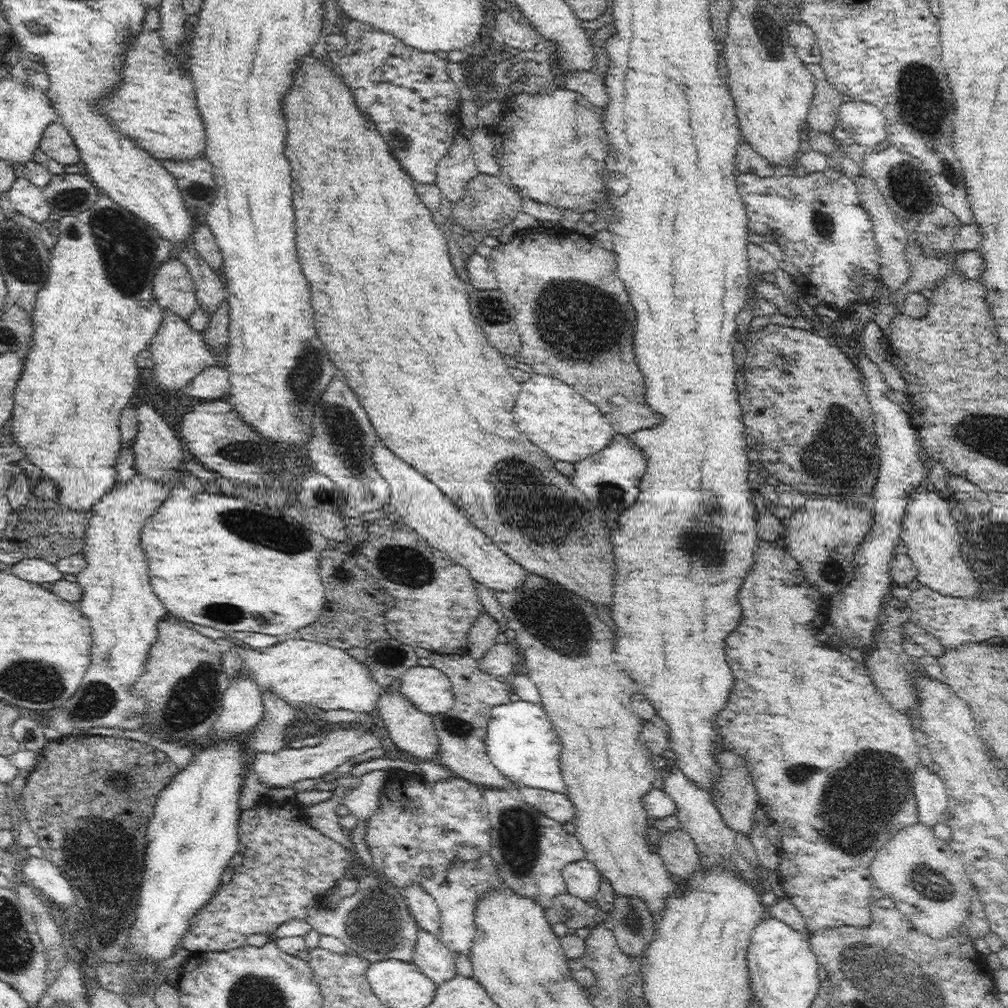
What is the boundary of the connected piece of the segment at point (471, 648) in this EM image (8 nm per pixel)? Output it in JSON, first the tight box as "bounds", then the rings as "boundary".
{"bounds":[466,613,500,660],"boundary":[[[488,613],[480,616],[480,620],[468,636],[466,654],[476,660],[482,660],[496,644],[496,638],[500,634],[498,628],[499,623]]]}

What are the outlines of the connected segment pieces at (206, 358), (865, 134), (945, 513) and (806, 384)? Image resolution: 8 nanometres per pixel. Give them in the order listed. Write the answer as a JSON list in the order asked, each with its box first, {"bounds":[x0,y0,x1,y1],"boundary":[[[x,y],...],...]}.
[{"bounds":[148,309,227,394],"boundary":[[[165,309],[164,314],[158,334],[148,346],[154,357],[153,374],[158,386],[168,394],[180,394],[180,388],[204,370],[227,368],[226,358],[211,353],[203,341],[203,333],[194,330],[186,321],[187,318],[176,314],[172,309]]]},{"bounds":[839,99,887,147],"boundary":[[[850,99],[842,102],[839,106],[840,128],[847,132],[847,136],[854,140],[854,143],[874,147],[887,138],[885,130],[886,117],[882,111],[871,102]]]},{"bounds":[901,488,982,600],"boundary":[[[930,488],[916,492],[915,500],[908,507],[906,518],[904,518],[904,532],[902,532],[901,543],[908,548],[907,555],[917,570],[917,580],[921,582],[921,586],[926,586],[942,596],[976,600],[982,594],[982,585],[974,574],[974,568],[963,557],[962,538],[958,532],[958,522],[955,521],[950,508],[952,501],[950,496],[945,496]]]},{"bounds":[740,325,880,508],"boundary":[[[768,325],[745,338],[743,343],[745,346],[743,374],[746,396],[750,398],[748,404],[740,404],[742,425],[745,429],[745,442],[748,448],[752,448],[760,454],[761,469],[767,476],[778,478],[782,483],[798,490],[806,500],[834,500],[845,502],[845,504],[854,508],[872,508],[870,504],[874,504],[874,498],[872,498],[870,492],[878,484],[878,476],[880,476],[880,472],[878,472],[880,470],[880,458],[878,458],[879,448],[875,422],[859,369],[853,365],[851,359],[842,353],[840,348],[830,345],[828,342],[828,339],[810,331],[799,329],[798,326],[784,327],[781,325]]]}]

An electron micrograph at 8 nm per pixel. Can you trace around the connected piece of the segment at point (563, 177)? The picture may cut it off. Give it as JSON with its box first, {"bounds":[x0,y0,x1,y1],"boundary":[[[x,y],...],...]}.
{"bounds":[495,82,611,208],"boundary":[[[560,82],[542,87],[536,95],[521,93],[515,99],[506,100],[502,119],[498,123],[500,131],[500,146],[495,151],[500,170],[509,175],[511,183],[522,195],[536,198],[538,202],[558,208],[588,208],[594,198],[607,194],[603,174],[609,150],[611,147],[606,127],[604,127],[604,113],[592,106],[577,92],[562,88]]]}

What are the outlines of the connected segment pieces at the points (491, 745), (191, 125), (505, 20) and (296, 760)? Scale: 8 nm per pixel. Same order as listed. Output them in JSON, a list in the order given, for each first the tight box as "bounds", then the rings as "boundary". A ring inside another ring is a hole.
[{"bounds":[487,699,565,792],"boundary":[[[520,699],[495,706],[491,715],[487,734],[488,755],[498,769],[504,772],[504,775],[512,776],[514,780],[528,780],[526,786],[564,792],[565,786],[560,776],[564,742],[560,734],[556,732],[554,720],[548,716],[544,706]],[[522,776],[528,776],[528,778],[522,778]]]},{"bounds":[106,28,207,160],"boundary":[[[160,28],[143,30],[124,66],[126,82],[118,98],[106,108],[124,132],[157,159],[200,160],[207,155],[206,125],[198,108],[192,73],[184,68],[176,53],[164,41]]]},{"bounds":[496,9,540,52],"boundary":[[[507,9],[500,12],[502,14],[498,16],[496,30],[502,34],[502,42],[517,48],[521,52],[534,50],[540,41],[540,37],[531,29],[527,21],[522,25],[512,19],[512,15],[508,13]]]},{"bounds":[251,727,382,787],"boundary":[[[330,727],[324,730],[323,739],[315,746],[302,748],[283,748],[278,754],[264,754],[255,752],[251,768],[262,783],[271,787],[292,787],[295,782],[302,782],[305,778],[320,778],[324,774],[332,772],[340,764],[348,762],[350,758],[356,758],[368,750],[382,747],[382,738],[379,735],[370,734],[369,728],[341,728]]]}]

